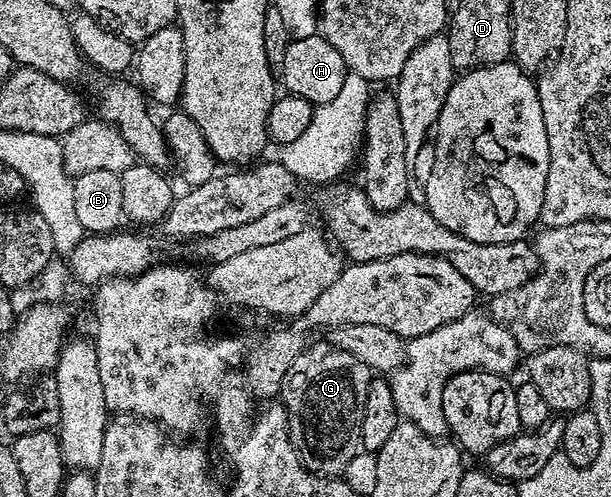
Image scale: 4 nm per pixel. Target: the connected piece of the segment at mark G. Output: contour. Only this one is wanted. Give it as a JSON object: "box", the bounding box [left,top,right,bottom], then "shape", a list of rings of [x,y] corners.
{"box":[280,340,371,475],"shape":[[[326,340],[316,343],[311,350],[303,349],[292,360],[282,381],[280,405],[285,408],[288,415],[290,443],[294,445],[298,459],[306,465],[311,474],[345,475],[348,460],[352,460],[352,456],[360,453],[362,409],[371,377],[370,369],[360,360],[356,360],[356,356],[348,356],[348,352],[337,350]]]}

